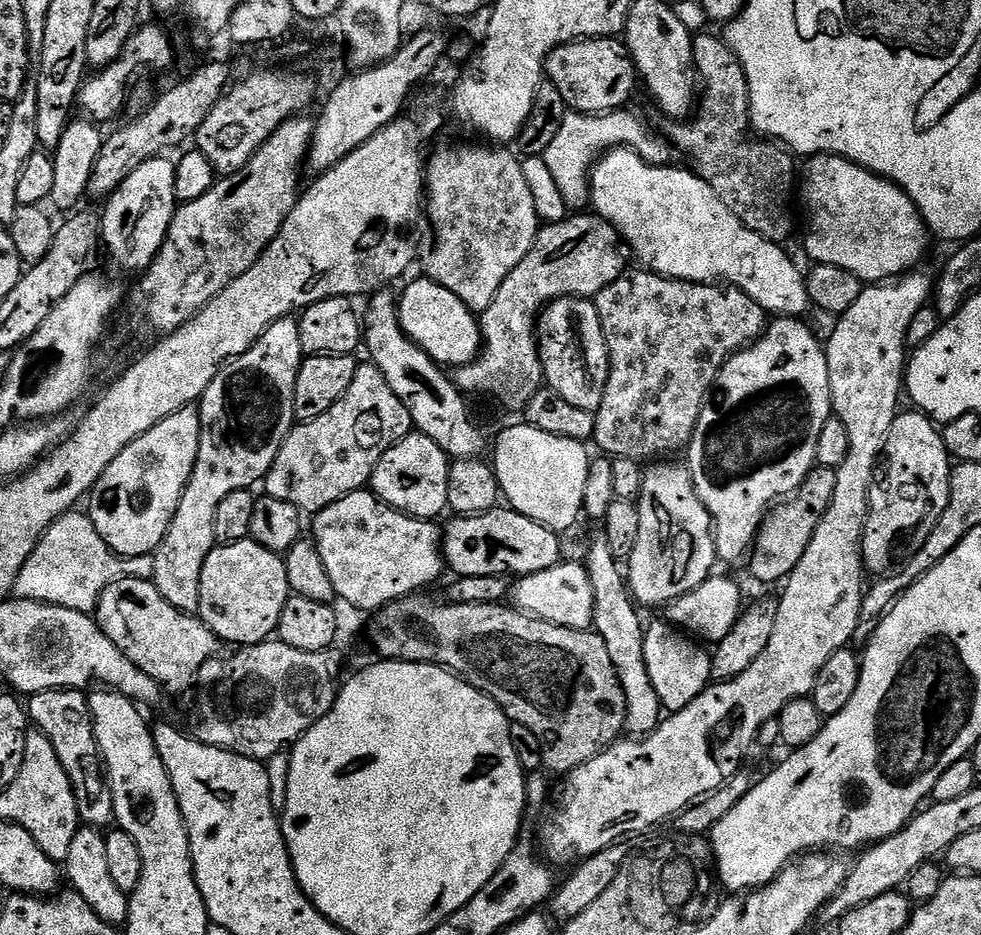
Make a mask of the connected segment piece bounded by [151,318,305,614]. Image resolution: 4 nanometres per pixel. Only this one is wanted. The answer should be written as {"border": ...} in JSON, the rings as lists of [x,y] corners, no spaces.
{"border":[[[292,318],[275,320],[262,334],[262,338],[258,338],[258,342],[254,342],[254,346],[246,350],[246,354],[224,365],[198,401],[200,445],[196,465],[190,482],[185,486],[182,498],[178,502],[178,510],[166,530],[166,538],[162,538],[152,556],[152,583],[156,585],[158,594],[162,594],[162,598],[166,598],[166,602],[170,602],[170,606],[174,606],[180,612],[196,614],[200,611],[202,566],[206,566],[206,558],[213,548],[217,547],[214,514],[218,511],[218,502],[234,494],[234,490],[255,489],[267,476],[270,466],[274,466],[274,458],[278,458],[282,442],[292,433],[297,423],[294,386],[298,382],[298,370],[304,357],[304,352],[300,348],[299,323]]]}

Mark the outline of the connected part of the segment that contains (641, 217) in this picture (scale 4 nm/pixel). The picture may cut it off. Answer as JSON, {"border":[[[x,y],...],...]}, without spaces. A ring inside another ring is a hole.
{"border":[[[614,148],[607,151],[593,166],[589,179],[589,197],[593,211],[603,217],[608,224],[615,226],[621,239],[627,244],[627,247],[636,254],[637,258],[643,263],[649,271],[656,275],[668,276],[674,280],[694,281],[696,283],[715,283],[721,282],[731,287],[742,290],[750,298],[753,298],[765,312],[774,316],[783,316],[786,318],[803,317],[804,313],[811,309],[811,300],[809,298],[808,283],[805,273],[796,266],[795,262],[784,252],[781,245],[773,243],[772,240],[764,239],[756,231],[750,230],[745,224],[738,219],[737,215],[720,198],[704,179],[693,172],[691,169],[682,170],[677,166],[652,166],[645,163],[640,155],[634,154],[628,148]]]}

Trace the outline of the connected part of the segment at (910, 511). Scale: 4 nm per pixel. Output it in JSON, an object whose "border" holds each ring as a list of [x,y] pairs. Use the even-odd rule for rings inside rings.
{"border":[[[901,411],[892,424],[868,495],[862,559],[869,573],[891,573],[895,560],[903,561],[917,552],[950,498],[953,465],[941,429],[923,412],[911,411]]]}

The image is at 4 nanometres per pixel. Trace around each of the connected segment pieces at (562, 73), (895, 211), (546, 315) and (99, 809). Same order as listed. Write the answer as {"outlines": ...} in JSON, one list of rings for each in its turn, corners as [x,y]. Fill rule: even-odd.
{"outlines":[[[[593,38],[575,40],[554,49],[544,59],[544,74],[547,83],[558,86],[573,112],[603,114],[625,107],[624,104],[638,88],[636,64],[628,47],[616,38]]],[[[821,154],[818,156],[809,156],[803,161],[802,175],[798,180],[798,200],[804,203],[804,212],[808,215],[808,252],[816,257],[821,264],[837,264],[846,270],[850,270],[861,282],[884,282],[893,275],[892,264],[908,264],[904,266],[916,266],[921,263],[924,251],[928,248],[930,233],[920,217],[920,211],[914,206],[914,202],[902,191],[896,184],[890,180],[885,180],[883,176],[874,174],[862,166],[858,166],[853,160],[848,160],[844,156],[830,156]]],[[[564,296],[552,301],[538,317],[538,343],[547,387],[562,394],[570,406],[596,413],[602,406],[610,358],[595,303],[578,296]]],[[[55,688],[45,692],[34,692],[27,697],[26,711],[28,719],[50,742],[54,742],[54,751],[58,753],[58,762],[66,770],[72,783],[76,809],[81,825],[104,830],[116,819],[112,788],[104,770],[104,761],[100,759],[100,747],[94,734],[92,715],[88,705],[88,696],[74,688]]]]}

